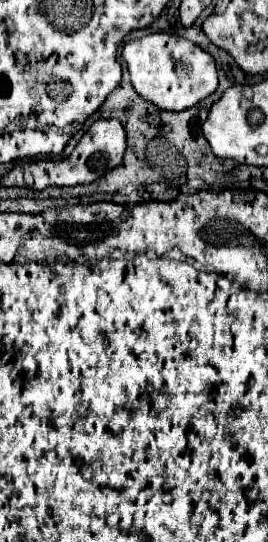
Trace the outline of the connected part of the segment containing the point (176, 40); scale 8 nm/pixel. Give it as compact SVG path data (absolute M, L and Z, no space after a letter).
M150 33L124 45L122 57L128 65L132 85L146 101L166 111L184 111L218 89L214 57L196 43L170 33Z

